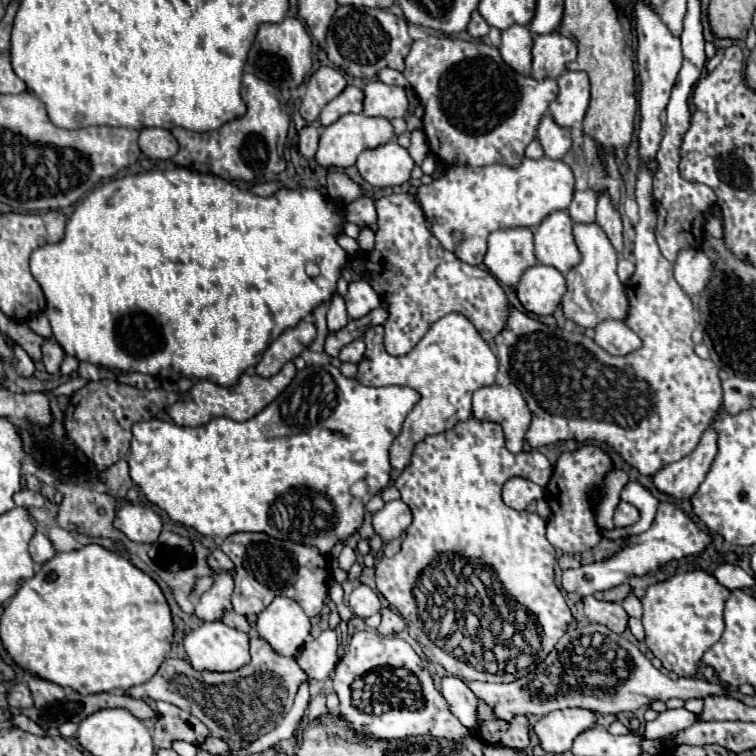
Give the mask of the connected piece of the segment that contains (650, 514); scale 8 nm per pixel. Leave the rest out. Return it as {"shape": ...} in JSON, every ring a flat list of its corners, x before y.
{"shape":[[628,482,621,492,621,500,628,502,639,510,640,522,628,528,614,528,614,530,604,530,602,534,606,538,614,538,614,540,622,540,626,534,640,534,644,530,650,528,654,516,656,516,656,508,658,508,658,498,654,496,652,490,648,490,646,486,642,486,640,482]]}

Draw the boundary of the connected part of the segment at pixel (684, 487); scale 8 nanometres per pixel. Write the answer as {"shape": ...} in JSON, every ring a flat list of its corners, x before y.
{"shape":[[708,426,706,432,702,434,700,444,692,454,656,472,654,486,668,496,688,500,706,478,716,452,718,452,718,432,714,432,714,428]]}

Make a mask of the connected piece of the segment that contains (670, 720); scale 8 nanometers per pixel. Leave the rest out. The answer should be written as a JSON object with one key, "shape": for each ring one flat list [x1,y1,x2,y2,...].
{"shape":[[686,708,666,710,656,720,646,722,644,736,646,738,662,738,662,736,678,732,682,728,690,728,690,724,694,724,694,722,696,722,696,716,692,712,688,712]]}

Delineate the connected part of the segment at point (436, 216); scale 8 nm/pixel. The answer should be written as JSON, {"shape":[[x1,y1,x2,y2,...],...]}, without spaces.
{"shape":[[542,156,538,160,524,158,520,166,510,168,492,164,482,168,452,166,430,186,418,188,418,198,432,234,440,244,456,254,462,262,480,266,486,254,488,234,500,228,526,226,536,228,548,214,566,210,574,192,574,174,562,160]]}

